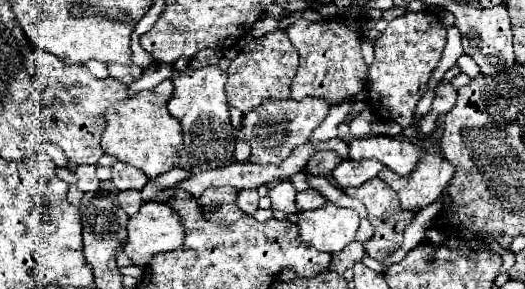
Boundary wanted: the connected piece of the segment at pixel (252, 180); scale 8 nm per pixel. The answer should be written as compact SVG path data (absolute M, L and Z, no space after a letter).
M340 139L316 141L316 143L310 141L310 143L302 145L302 147L298 147L298 149L296 149L286 161L282 161L280 165L254 165L254 163L250 163L250 161L246 161L246 163L236 163L236 161L234 161L234 163L230 163L230 165L226 165L226 167L218 167L218 169L210 169L210 171L192 175L192 177L180 181L178 185L174 185L174 187L170 187L170 189L158 191L150 201L162 201L162 203L168 203L168 201L174 197L174 191L178 191L178 189L182 189L182 191L190 193L194 199L198 199L198 197L202 195L204 189L214 187L214 185L216 185L216 187L218 187L218 185L228 185L228 187L236 187L236 189L244 189L244 187L254 187L254 189L258 189L260 185L266 185L266 183L270 183L270 181L274 181L274 179L288 179L290 175L300 173L300 171L306 167L308 159L310 159L314 153L318 153L318 151L328 151L328 149L338 151L342 157L348 155L348 146L344 141L340 141Z

